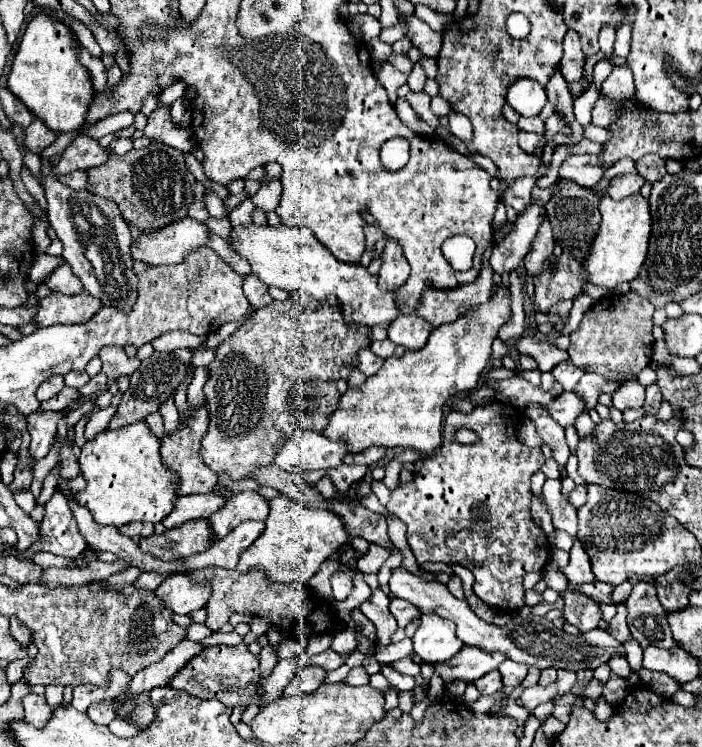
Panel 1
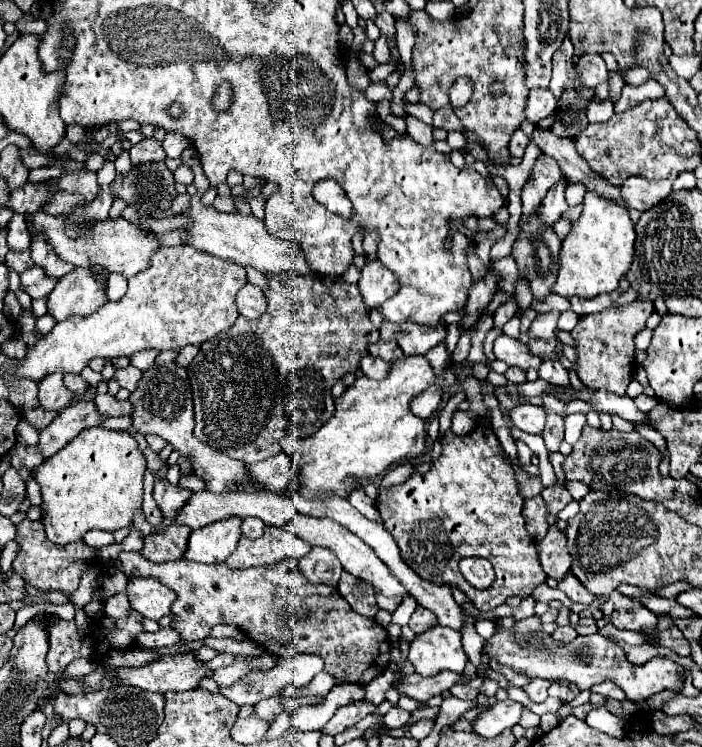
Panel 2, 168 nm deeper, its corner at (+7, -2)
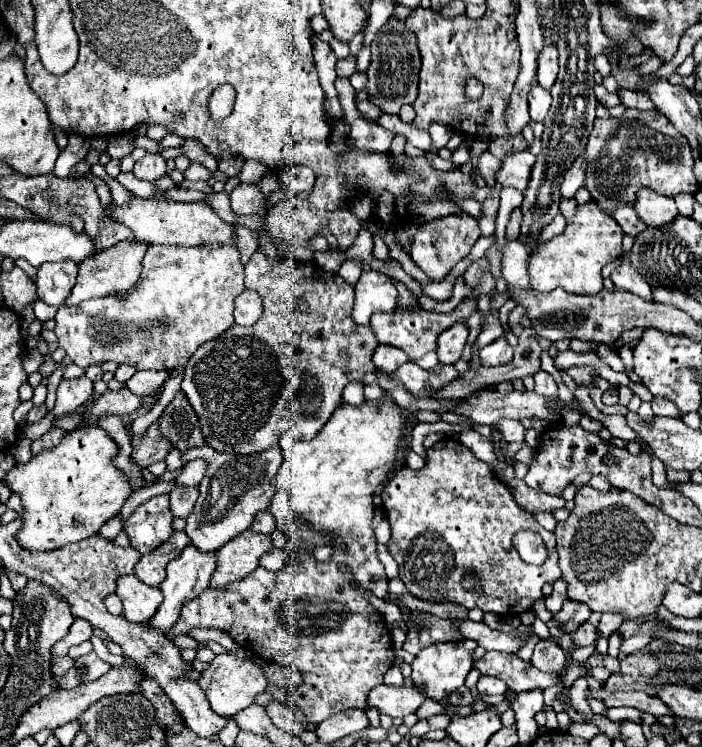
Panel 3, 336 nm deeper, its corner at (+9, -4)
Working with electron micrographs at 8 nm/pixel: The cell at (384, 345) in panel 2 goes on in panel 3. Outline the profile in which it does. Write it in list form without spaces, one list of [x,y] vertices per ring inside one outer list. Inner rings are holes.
[[[378,345],[372,353],[372,363],[384,371],[394,371],[400,363],[406,363],[406,361],[408,361],[408,357],[404,355],[404,351],[396,349],[392,345]]]

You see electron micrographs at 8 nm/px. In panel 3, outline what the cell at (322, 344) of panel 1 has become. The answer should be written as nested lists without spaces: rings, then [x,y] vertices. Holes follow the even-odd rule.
[[[256,251],[246,263],[244,273],[246,287],[262,295],[262,317],[252,327],[232,325],[216,339],[200,345],[184,367],[182,389],[200,419],[206,443],[216,451],[234,455],[262,453],[274,447],[282,431],[290,427],[298,439],[312,439],[340,405],[342,389],[350,381],[362,381],[364,373],[376,369],[370,357],[378,341],[370,327],[356,325],[350,313],[354,287],[336,273],[294,261],[286,257],[266,259],[262,251]]]

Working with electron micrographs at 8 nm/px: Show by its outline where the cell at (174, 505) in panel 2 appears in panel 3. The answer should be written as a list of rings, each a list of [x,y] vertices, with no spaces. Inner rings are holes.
[[[158,495],[136,507],[126,521],[124,531],[130,537],[130,545],[144,555],[172,535],[172,523],[174,515],[170,511],[170,499],[168,495]]]

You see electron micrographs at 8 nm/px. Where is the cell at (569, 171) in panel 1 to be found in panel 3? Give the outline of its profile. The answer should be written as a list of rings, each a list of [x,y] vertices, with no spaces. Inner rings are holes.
[[[528,149],[522,151],[520,155],[510,155],[508,159],[502,161],[500,171],[496,173],[496,181],[502,187],[514,187],[520,193],[526,193],[534,163],[536,163],[536,157]]]

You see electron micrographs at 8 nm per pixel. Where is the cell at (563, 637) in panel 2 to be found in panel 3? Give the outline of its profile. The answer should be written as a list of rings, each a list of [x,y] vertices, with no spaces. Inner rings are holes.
[[[540,639],[536,643],[534,653],[532,653],[532,663],[540,671],[558,673],[560,667],[564,665],[564,661],[566,661],[566,653],[564,653],[564,649],[556,641],[552,641],[552,639]]]

